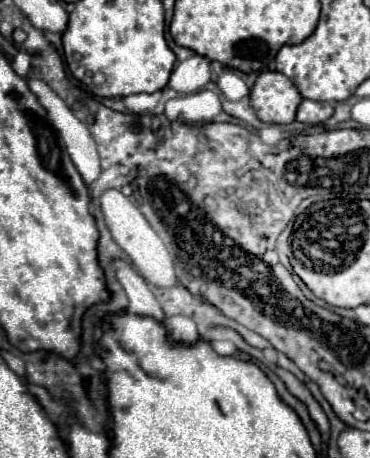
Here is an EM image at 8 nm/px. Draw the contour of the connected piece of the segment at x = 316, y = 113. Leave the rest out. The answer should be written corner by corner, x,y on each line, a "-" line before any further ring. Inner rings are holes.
303,99
303,103
299,105
299,111
297,111
297,121
305,123
305,125
319,125
319,123
325,123
331,115
333,115
331,103

